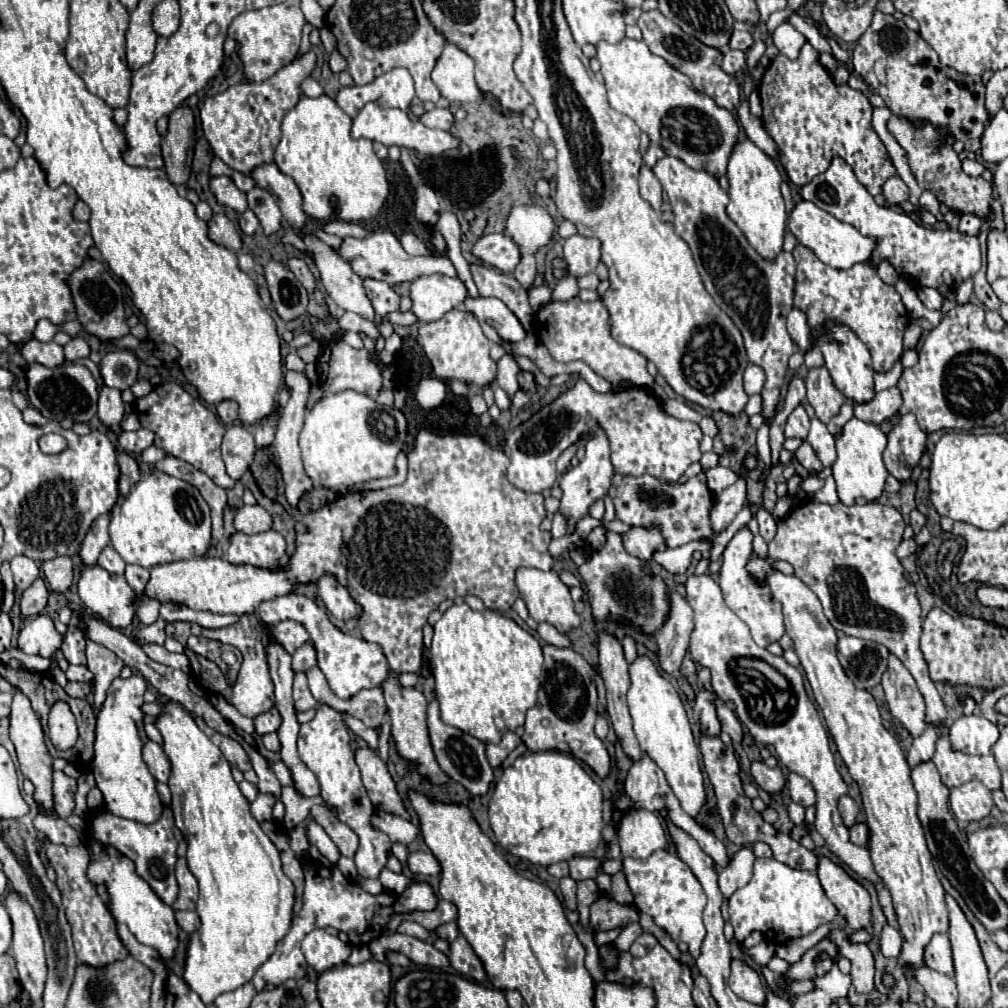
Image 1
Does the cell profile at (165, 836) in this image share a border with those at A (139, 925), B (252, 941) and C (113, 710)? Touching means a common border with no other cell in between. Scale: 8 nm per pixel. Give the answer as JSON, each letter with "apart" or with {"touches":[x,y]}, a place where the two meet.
{"A":{"touches":[134,868]},"B":{"touches":[174,822]},"C":{"touches":[133,819]}}

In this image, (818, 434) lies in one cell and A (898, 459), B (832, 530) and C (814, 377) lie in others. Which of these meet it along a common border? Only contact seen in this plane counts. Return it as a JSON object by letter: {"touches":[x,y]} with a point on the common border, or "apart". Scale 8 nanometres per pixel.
{"A":"apart","B":"apart","C":{"touches":[820,420]}}

